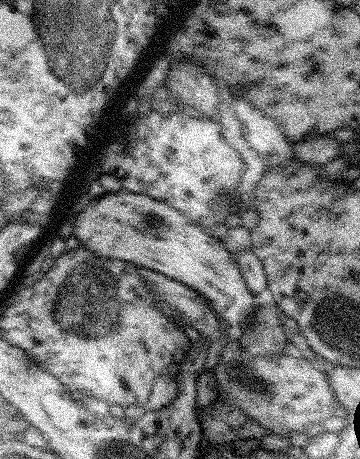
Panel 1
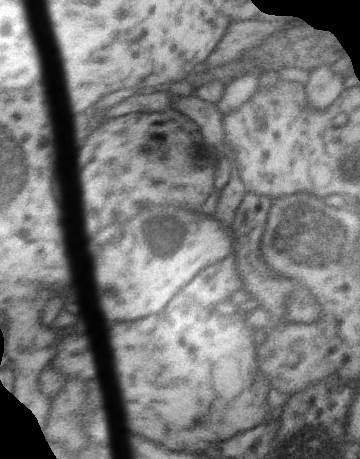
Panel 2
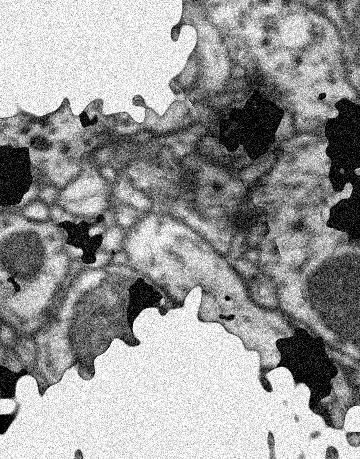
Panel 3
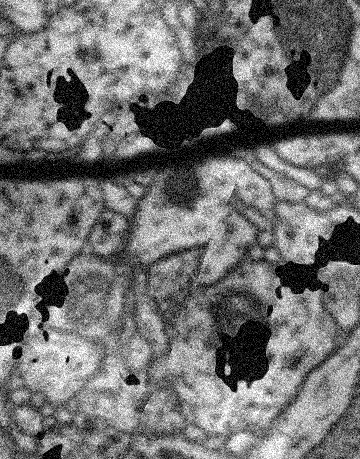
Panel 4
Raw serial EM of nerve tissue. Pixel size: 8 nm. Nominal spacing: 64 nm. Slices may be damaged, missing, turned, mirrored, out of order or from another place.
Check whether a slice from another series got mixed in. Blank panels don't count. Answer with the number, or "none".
none

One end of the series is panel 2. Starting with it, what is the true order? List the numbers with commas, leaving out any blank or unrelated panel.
2, 4, 1, 3

